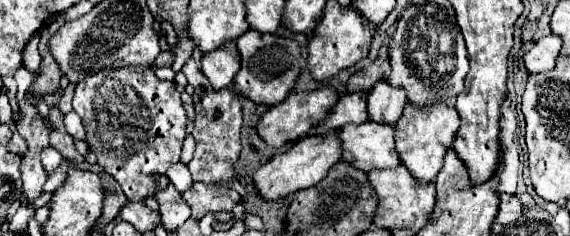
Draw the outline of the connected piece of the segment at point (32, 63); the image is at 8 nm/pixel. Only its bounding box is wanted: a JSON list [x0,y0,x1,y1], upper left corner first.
[23,31,41,71]

